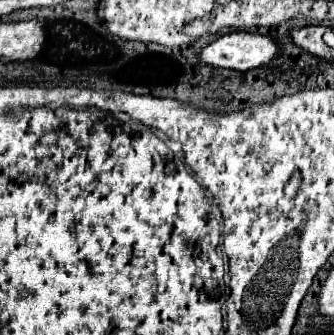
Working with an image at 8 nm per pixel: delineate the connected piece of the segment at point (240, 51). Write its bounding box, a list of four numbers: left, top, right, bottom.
[198,31,278,71]

